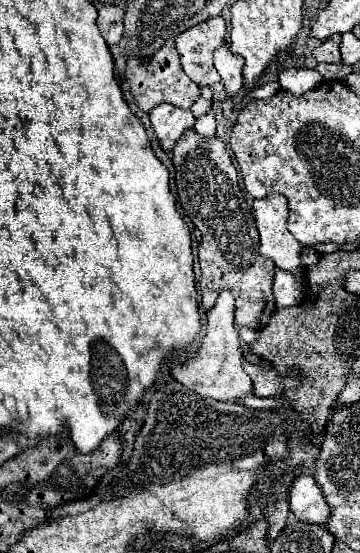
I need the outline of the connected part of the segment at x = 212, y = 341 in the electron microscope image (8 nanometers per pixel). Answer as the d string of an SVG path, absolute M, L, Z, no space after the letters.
M221 291L213 309L207 311L207 329L199 341L199 349L187 357L181 365L179 361L169 363L171 375L185 387L197 391L201 397L235 403L251 393L251 379L241 367L243 351L239 347L239 331L233 325L233 297L229 291Z

